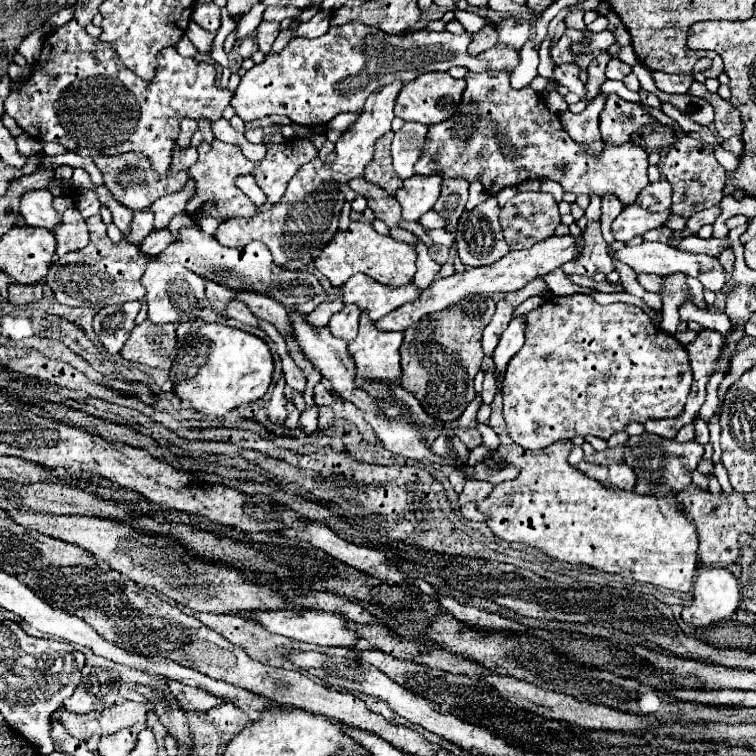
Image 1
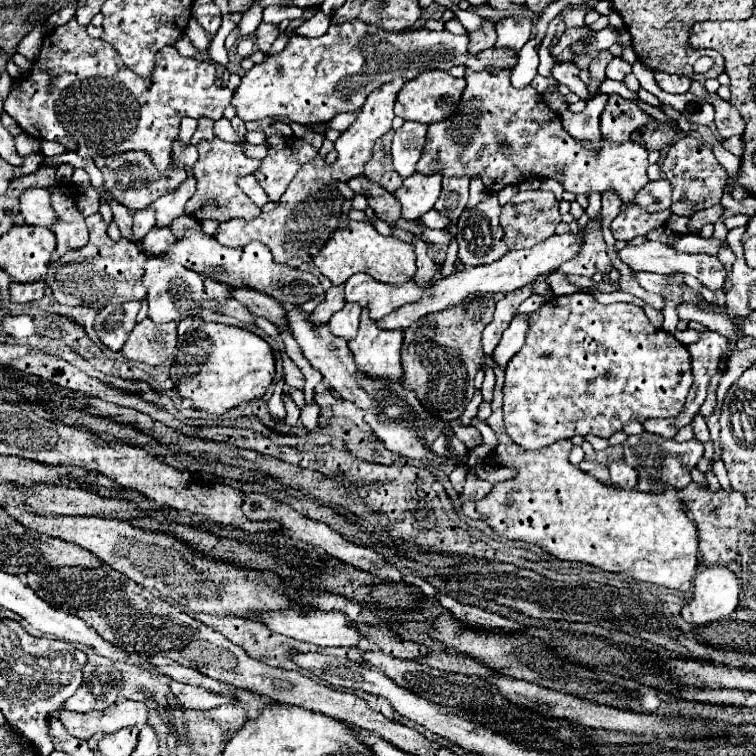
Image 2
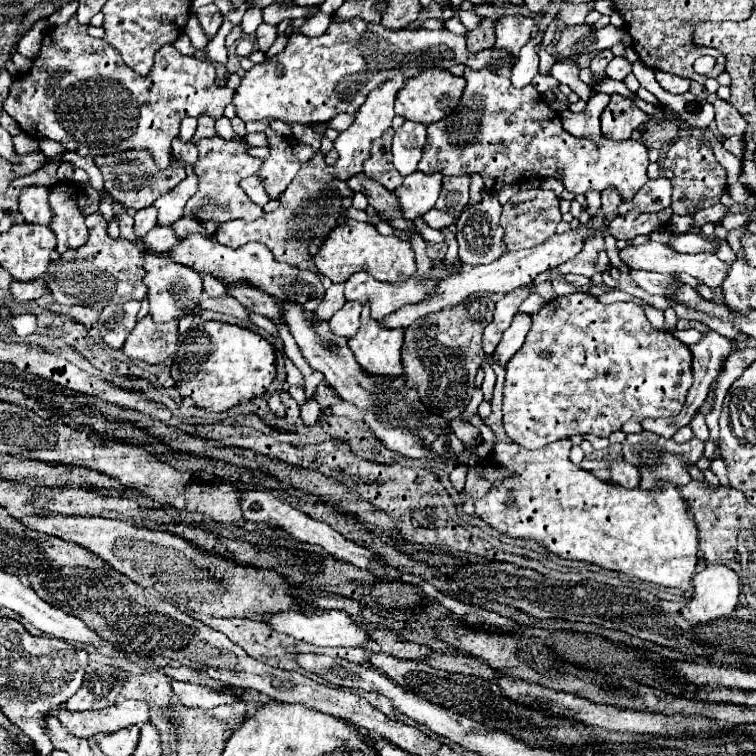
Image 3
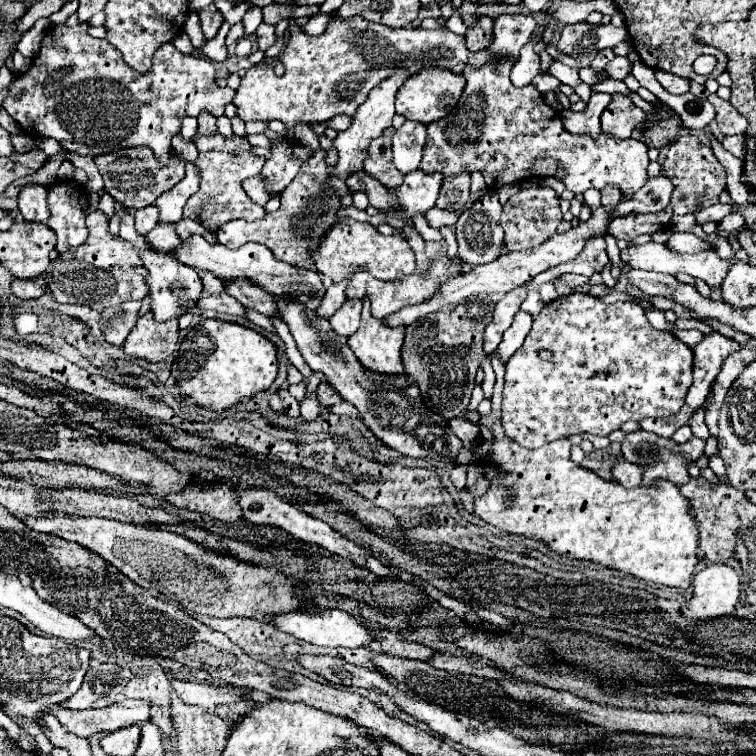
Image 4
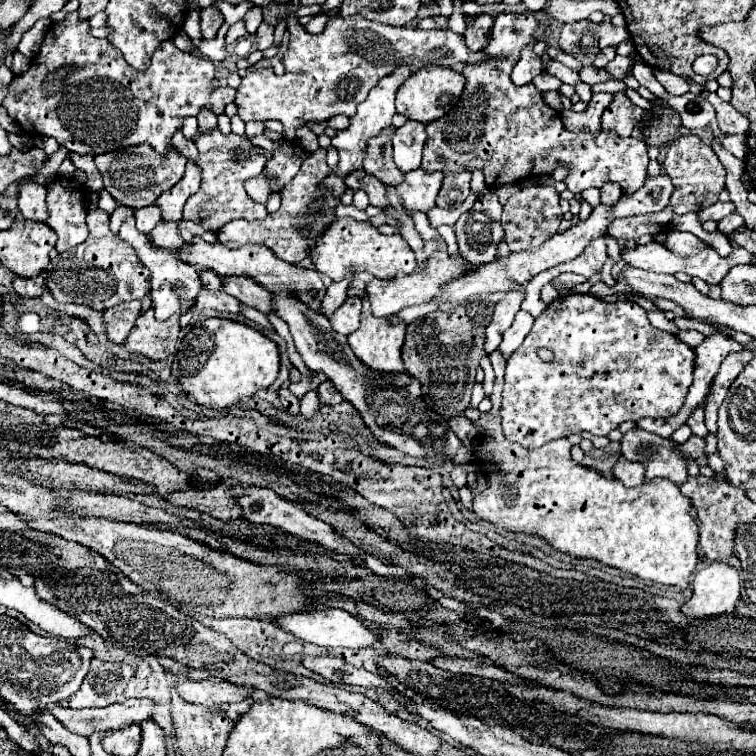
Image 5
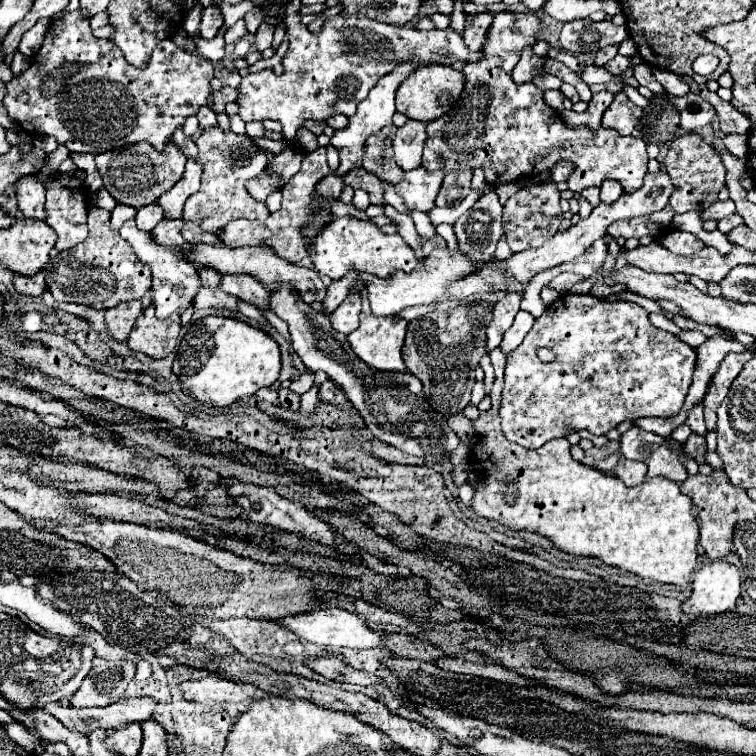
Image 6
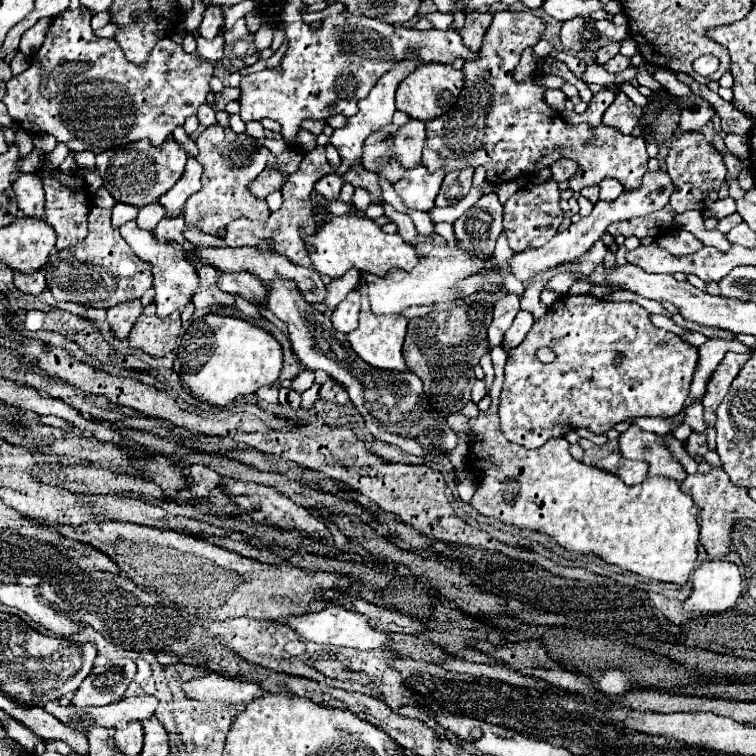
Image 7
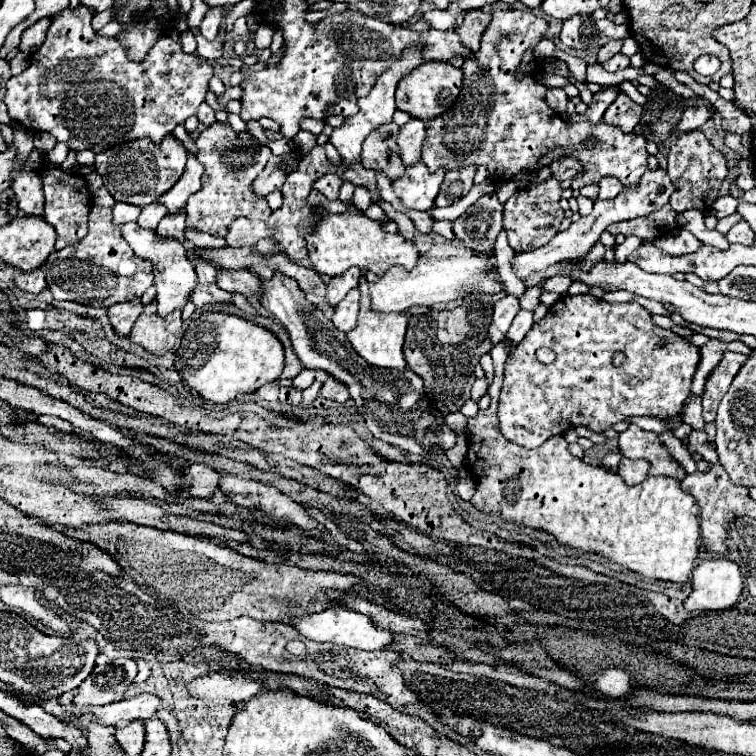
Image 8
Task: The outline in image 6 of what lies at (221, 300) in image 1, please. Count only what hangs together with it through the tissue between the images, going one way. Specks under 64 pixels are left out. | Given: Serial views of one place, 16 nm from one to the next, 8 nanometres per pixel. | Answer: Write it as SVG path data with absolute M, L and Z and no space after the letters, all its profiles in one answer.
M202 266L202 268L198 270L198 276L200 276L202 286L216 288L216 286L218 286L218 282L220 282L220 276L218 276L216 272L212 272L212 268L208 268L208 266Z

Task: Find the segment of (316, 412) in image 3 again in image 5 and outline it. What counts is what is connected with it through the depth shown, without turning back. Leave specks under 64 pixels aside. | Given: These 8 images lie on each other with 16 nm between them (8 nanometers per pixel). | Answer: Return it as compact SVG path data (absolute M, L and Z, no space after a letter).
M316 388L310 390L310 392L306 392L306 394L302 396L300 412L302 412L306 418L316 416L316 412L318 412L318 394L316 394Z

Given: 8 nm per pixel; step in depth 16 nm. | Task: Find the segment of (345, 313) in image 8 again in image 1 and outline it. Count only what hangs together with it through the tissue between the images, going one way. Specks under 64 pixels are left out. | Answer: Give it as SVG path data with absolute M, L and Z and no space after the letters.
M346 304L340 312L332 316L332 320L328 322L328 328L334 336L350 342L352 338L356 338L358 318L360 318L360 308L356 308L356 304Z

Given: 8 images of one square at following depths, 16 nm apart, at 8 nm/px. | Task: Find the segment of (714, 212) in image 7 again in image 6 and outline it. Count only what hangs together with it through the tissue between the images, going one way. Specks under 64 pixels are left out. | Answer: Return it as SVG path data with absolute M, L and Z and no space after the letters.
M718 200L716 204L712 204L710 208L706 208L706 210L702 210L700 212L700 216L702 216L702 220L708 220L708 218L714 218L714 220L722 220L724 216L728 216L728 214L734 214L736 212L736 204L734 204L734 200Z

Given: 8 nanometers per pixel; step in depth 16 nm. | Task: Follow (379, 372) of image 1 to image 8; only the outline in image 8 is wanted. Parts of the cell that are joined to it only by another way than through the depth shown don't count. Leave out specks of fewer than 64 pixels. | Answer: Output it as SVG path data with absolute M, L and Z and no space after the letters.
M362 270L360 280L358 280L358 288L362 292L362 300L360 300L360 316L358 316L358 324L356 328L352 328L350 332L346 332L350 344L354 346L354 350L370 364L374 366L384 366L384 368L406 368L406 360L402 354L402 344L404 344L404 334L406 334L406 324L408 324L408 316L404 312L374 312L372 310L372 300L370 300L370 286L366 280L366 270Z

